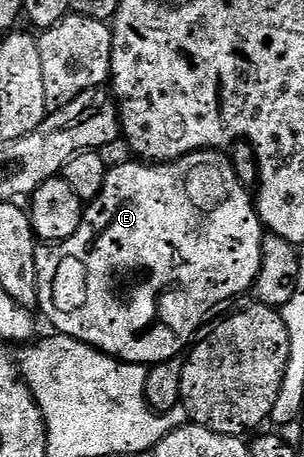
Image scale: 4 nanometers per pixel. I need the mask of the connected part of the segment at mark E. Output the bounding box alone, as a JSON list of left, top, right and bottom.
[38,150,264,366]

